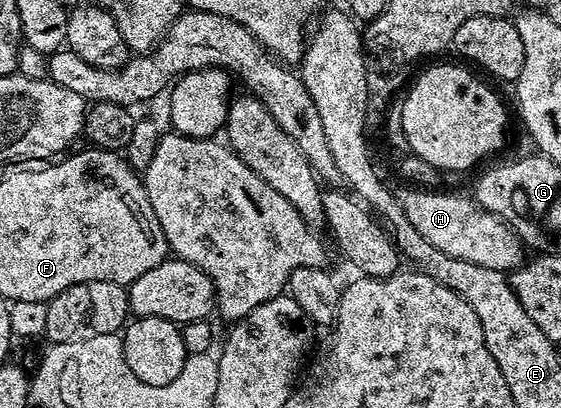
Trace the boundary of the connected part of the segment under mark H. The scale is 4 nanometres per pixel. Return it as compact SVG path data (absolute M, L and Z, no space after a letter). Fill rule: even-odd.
M406 189L410 191L401 192L400 200L404 213L408 221L412 221L412 226L416 228L416 233L424 237L424 241L436 245L440 253L448 253L448 257L460 257L460 261L472 261L475 265L484 265L488 269L496 269L513 273L522 266L524 256L522 256L523 240L518 238L517 233L507 225L500 217L484 210L473 198L462 195L441 195L443 192L438 189Z

